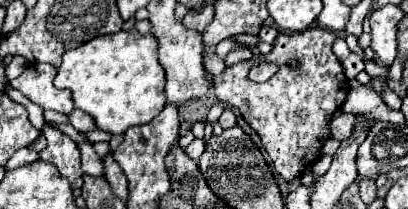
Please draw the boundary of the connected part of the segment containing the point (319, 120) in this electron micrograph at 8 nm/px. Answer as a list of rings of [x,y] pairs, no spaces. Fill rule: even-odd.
[[[324,28],[278,34],[270,54],[252,56],[250,60],[226,68],[220,76],[214,76],[216,98],[242,114],[248,126],[260,136],[274,170],[288,182],[302,174],[306,164],[316,162],[320,146],[330,138],[324,124],[328,116],[344,104],[350,90],[348,78],[332,52],[334,40],[336,34]],[[292,60],[296,60],[298,66],[290,66]],[[258,62],[274,62],[278,66],[278,72],[264,84],[256,84],[248,78],[248,70]]]

